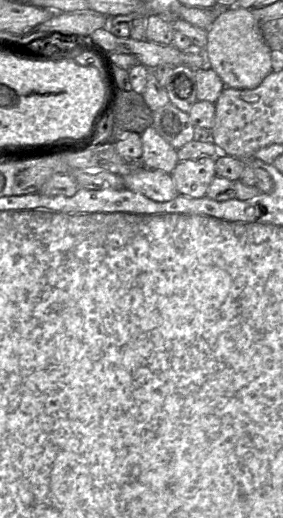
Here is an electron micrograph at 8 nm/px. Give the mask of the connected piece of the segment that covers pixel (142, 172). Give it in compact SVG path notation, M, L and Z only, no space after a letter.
M141 164L123 177L124 188L141 193L156 202L167 202L179 195L171 174L148 169Z

